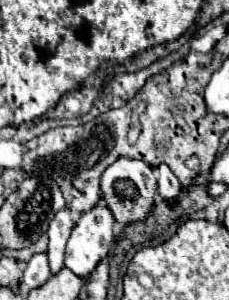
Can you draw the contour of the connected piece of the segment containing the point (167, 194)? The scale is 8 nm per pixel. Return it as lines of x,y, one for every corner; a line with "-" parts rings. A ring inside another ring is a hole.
161,163
159,167
157,167
157,191
159,191
159,195
165,199
165,201
175,201
177,199
177,195
179,195
179,191
181,191
181,183
179,183
179,179
175,177
175,173
165,165
165,163

